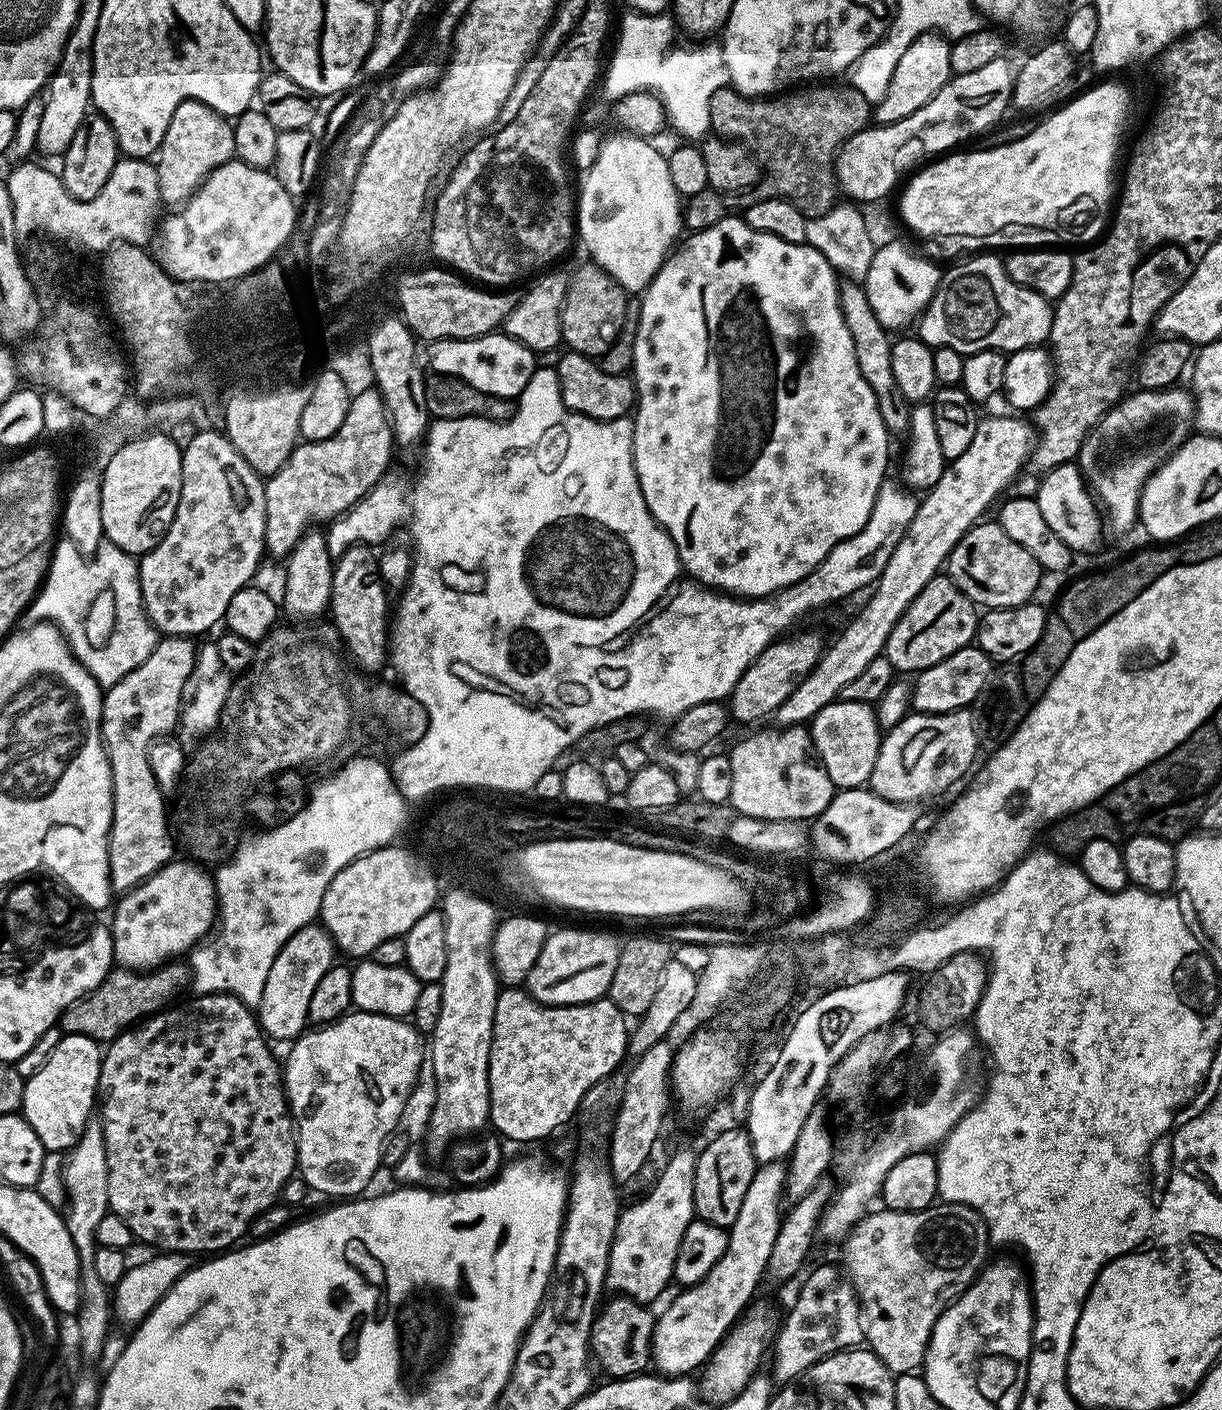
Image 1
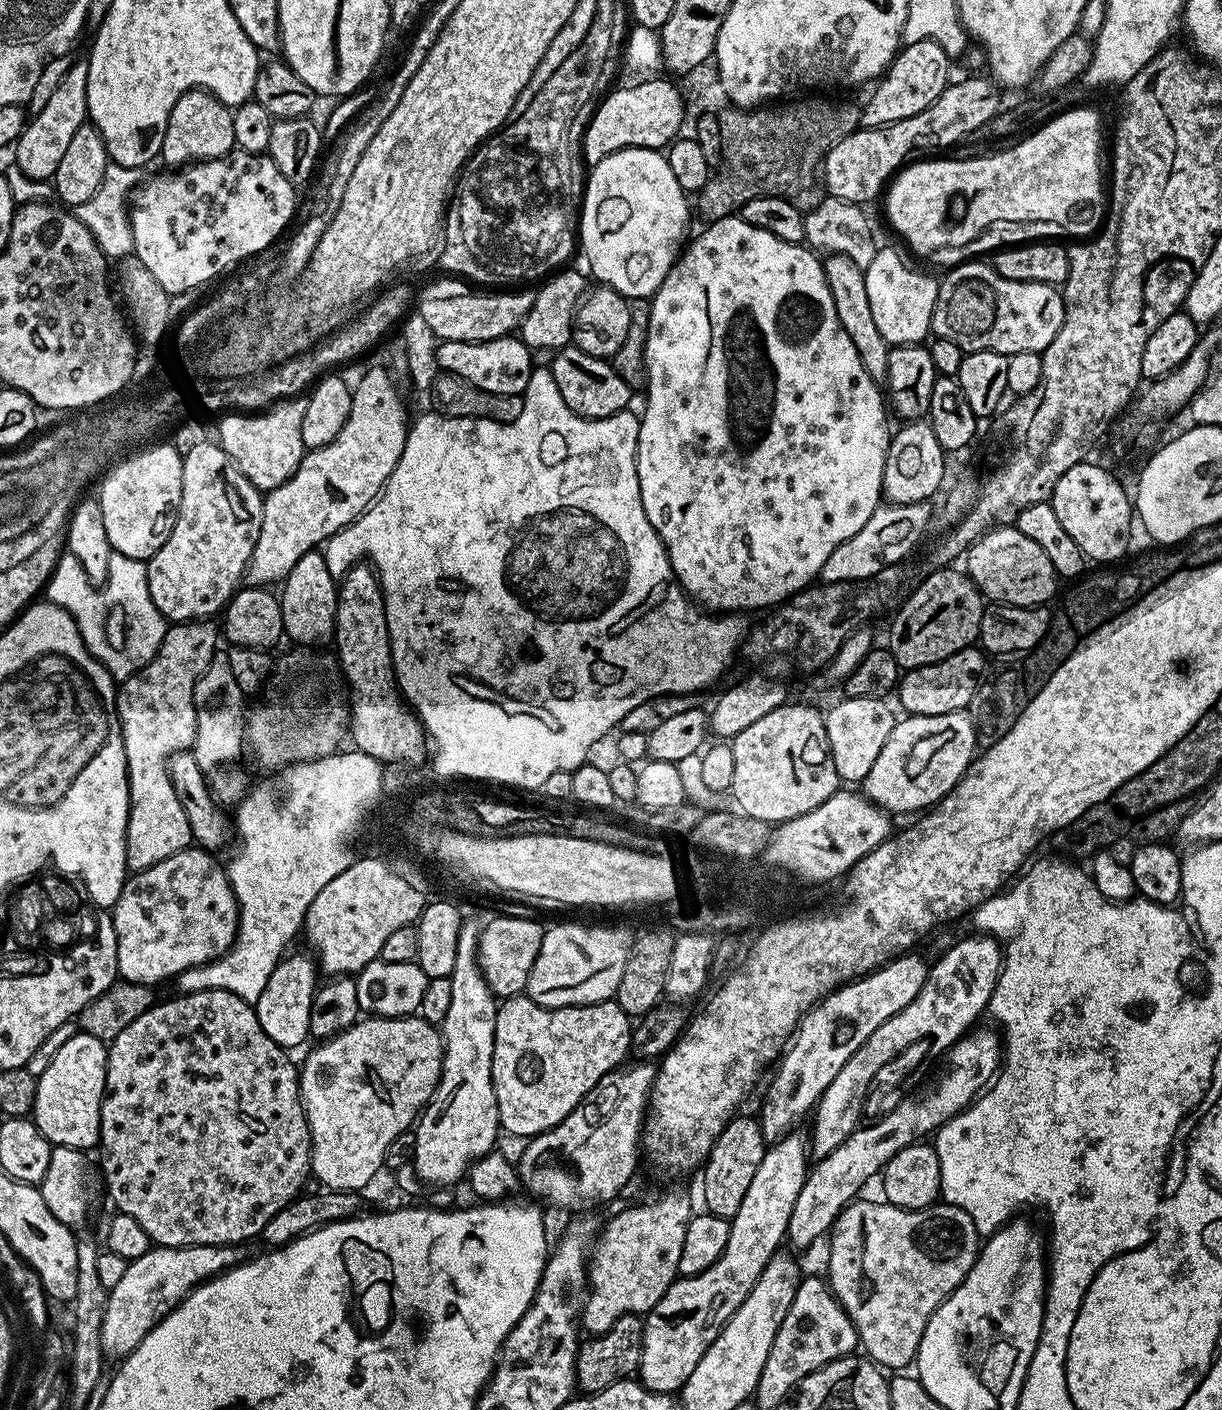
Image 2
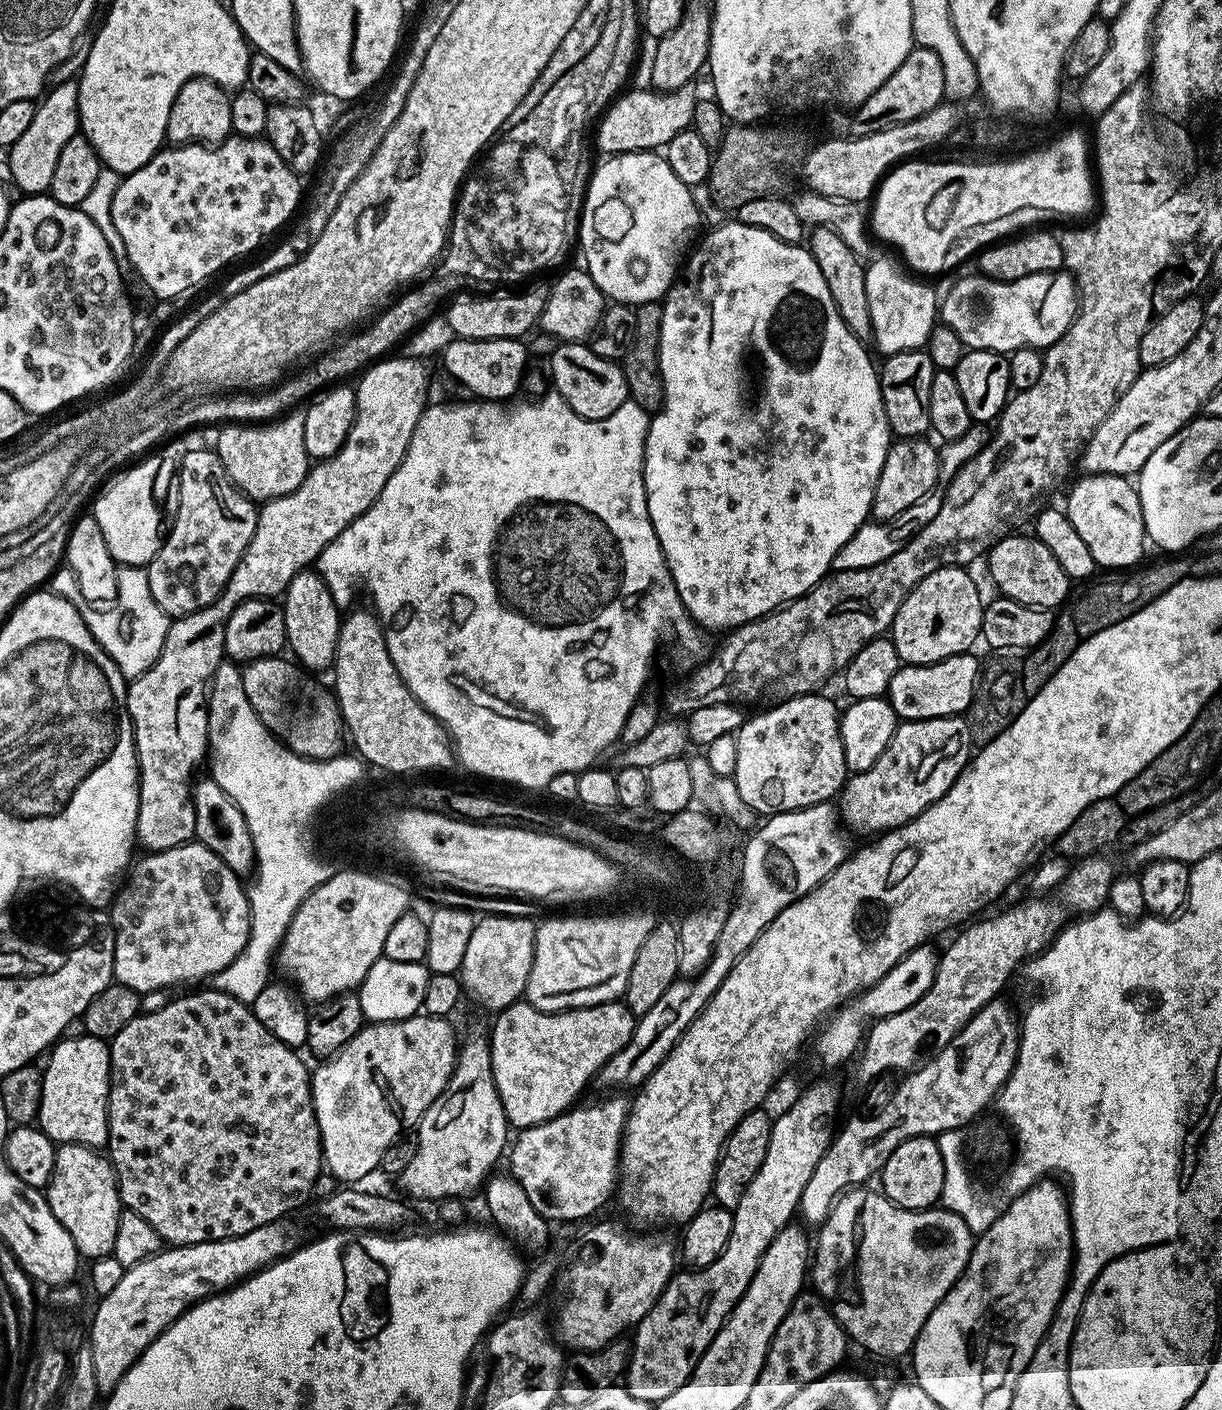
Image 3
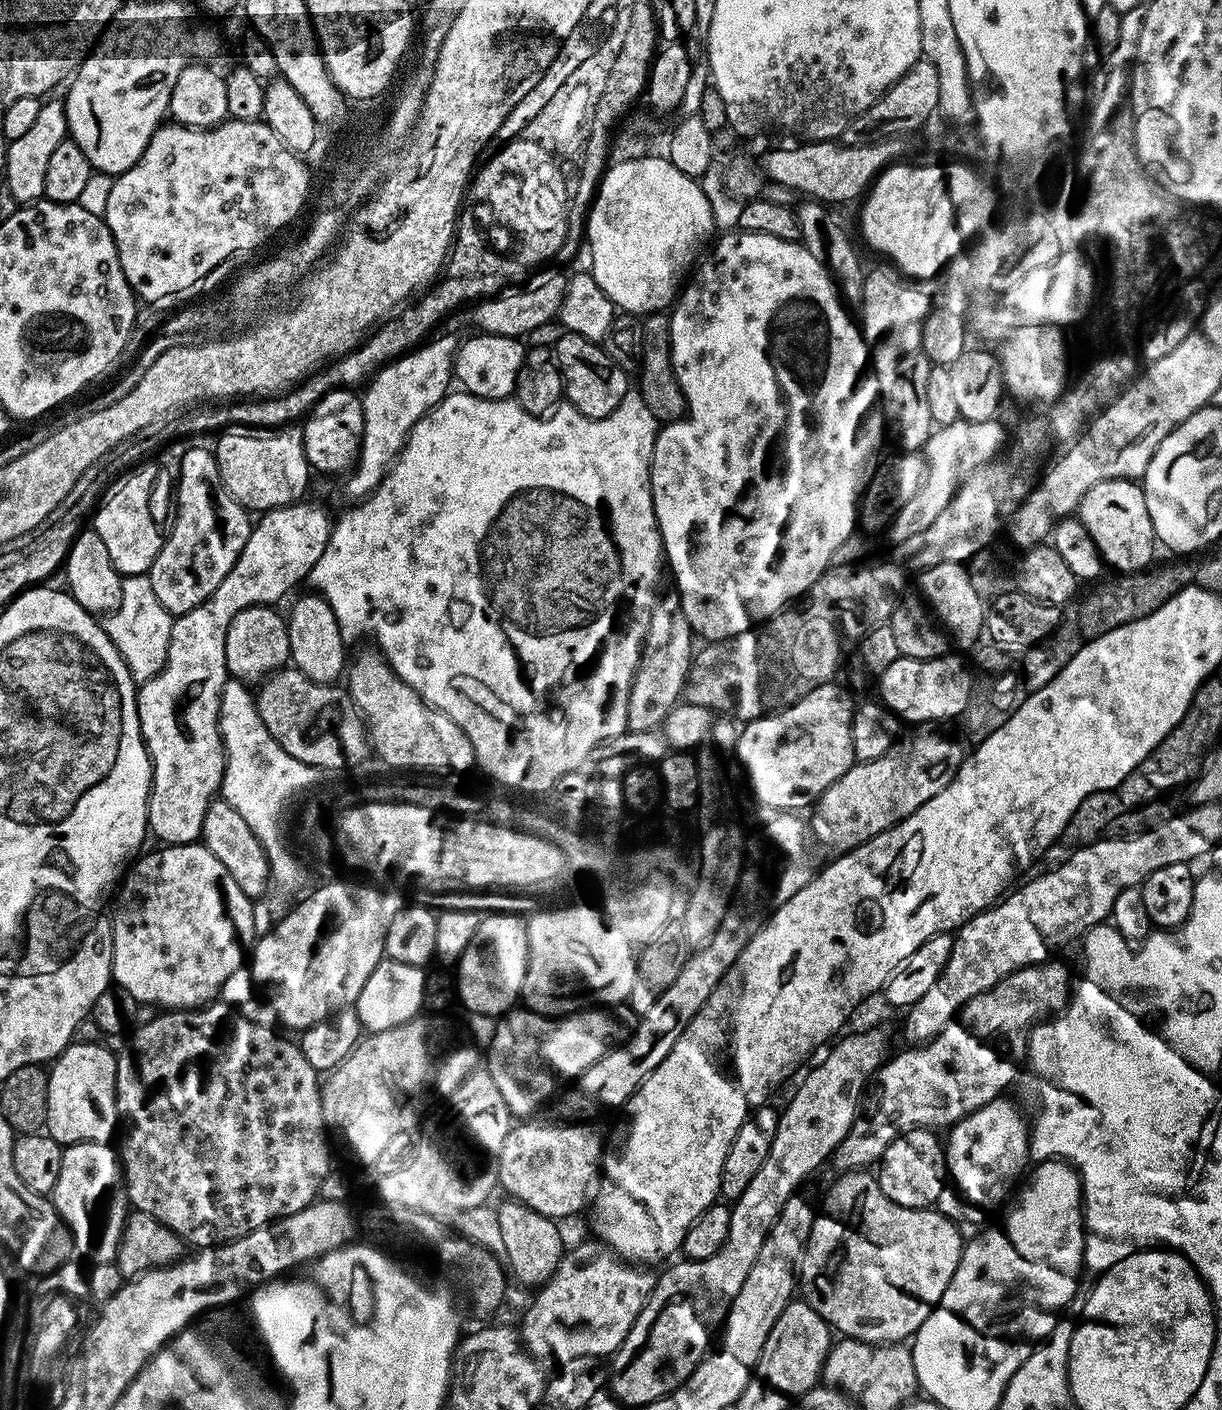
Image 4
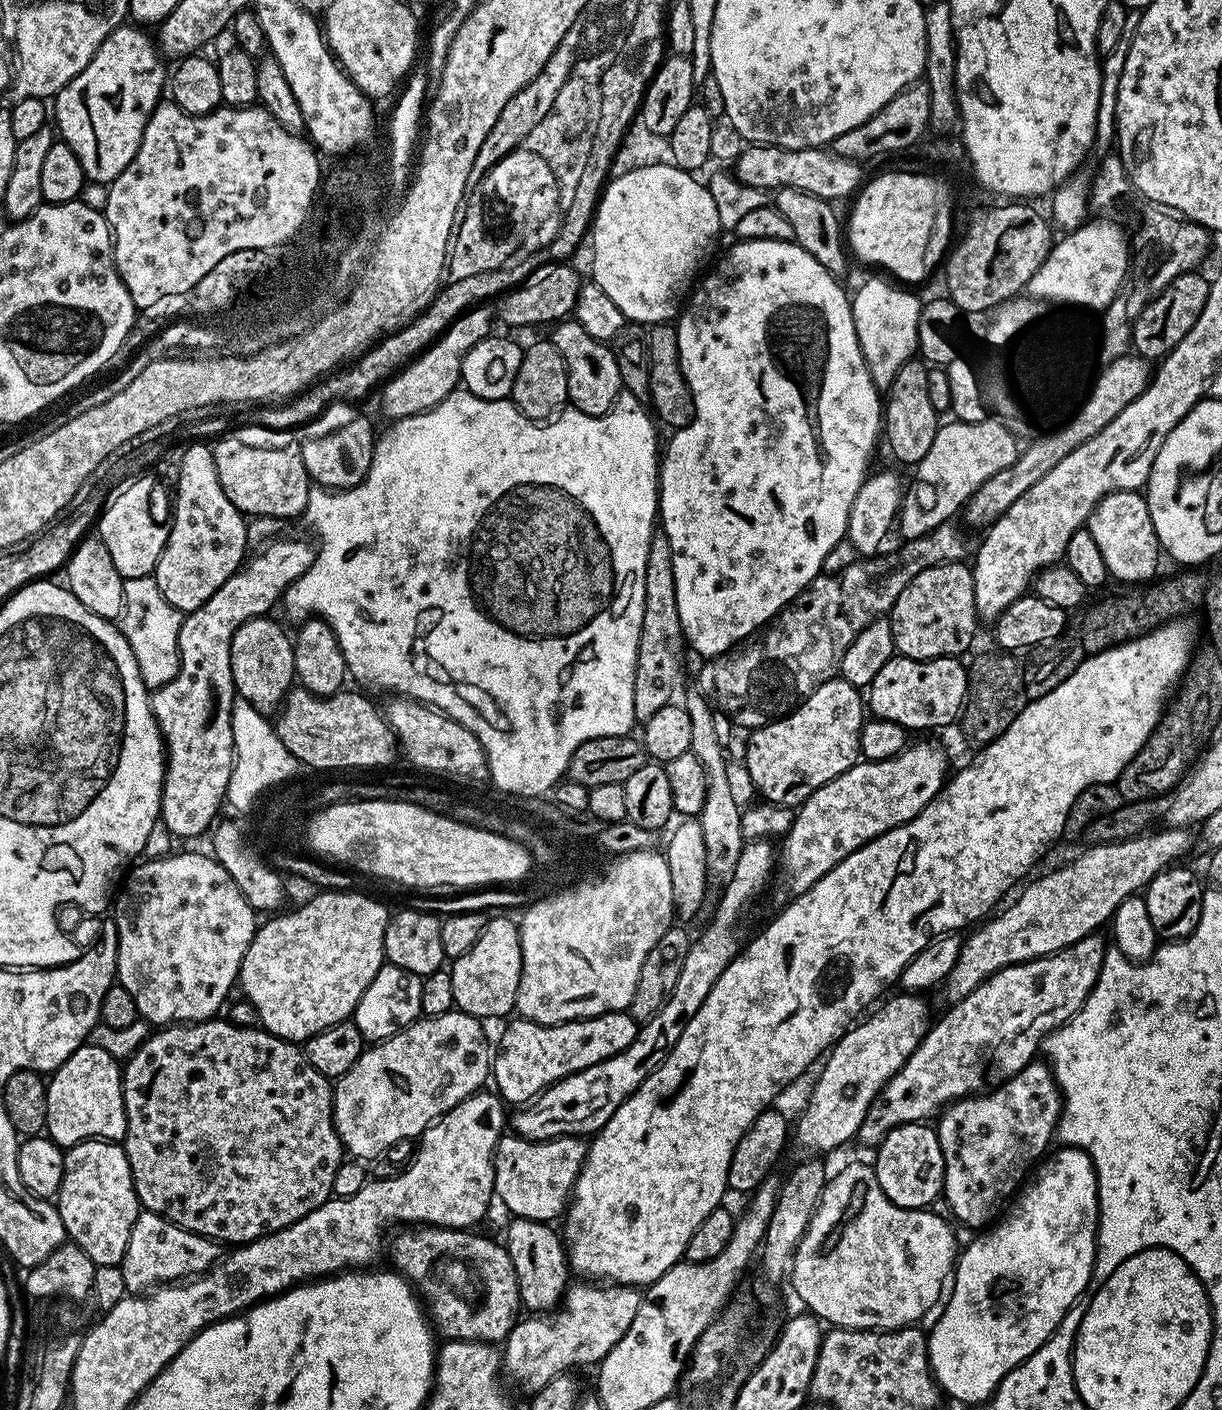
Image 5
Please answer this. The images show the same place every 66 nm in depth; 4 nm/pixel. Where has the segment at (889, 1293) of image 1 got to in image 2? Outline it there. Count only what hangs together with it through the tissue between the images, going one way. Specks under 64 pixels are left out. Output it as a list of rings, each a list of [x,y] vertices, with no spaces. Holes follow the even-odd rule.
[[[857,1198],[852,1201],[848,1207],[840,1212],[840,1217],[836,1219],[836,1223],[832,1225],[830,1239],[828,1244],[828,1273],[826,1279],[829,1288],[836,1296],[836,1301],[840,1303],[846,1310],[846,1314],[852,1320],[852,1324],[856,1327],[856,1335],[858,1344],[866,1353],[867,1359],[881,1369],[889,1370],[888,1368],[896,1368],[892,1370],[904,1370],[904,1368],[913,1363],[916,1359],[916,1351],[922,1342],[922,1334],[926,1330],[928,1320],[934,1314],[934,1310],[938,1310],[938,1306],[947,1298],[951,1292],[956,1289],[961,1282],[966,1278],[968,1271],[974,1266],[976,1255],[982,1247],[982,1237],[978,1231],[977,1221],[968,1213],[967,1207],[959,1204],[946,1204],[937,1202],[931,1208],[895,1208],[893,1204],[887,1202],[879,1202],[875,1204],[872,1200],[864,1200],[865,1198]]]

